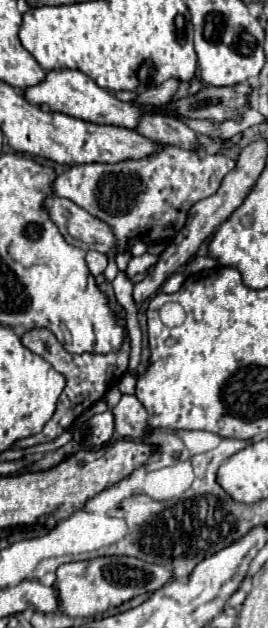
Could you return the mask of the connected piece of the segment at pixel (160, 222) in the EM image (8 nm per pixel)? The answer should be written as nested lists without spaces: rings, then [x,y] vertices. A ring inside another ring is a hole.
[[[160,147],[144,159],[72,165],[54,179],[52,193],[74,201],[92,217],[104,221],[116,237],[116,251],[126,251],[136,241],[152,245],[174,239],[184,227],[190,207],[214,195],[234,165],[236,161],[226,155],[198,157],[196,151]]]

